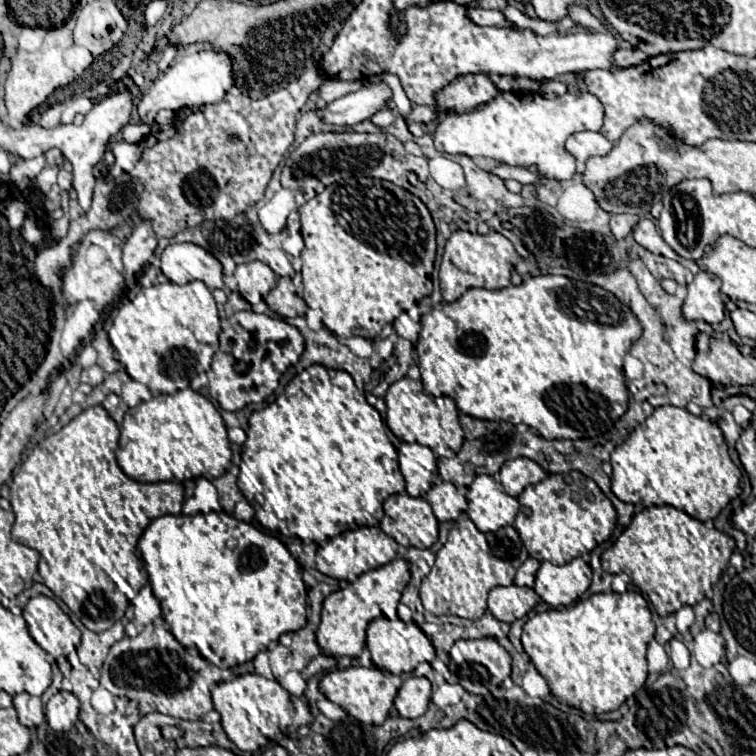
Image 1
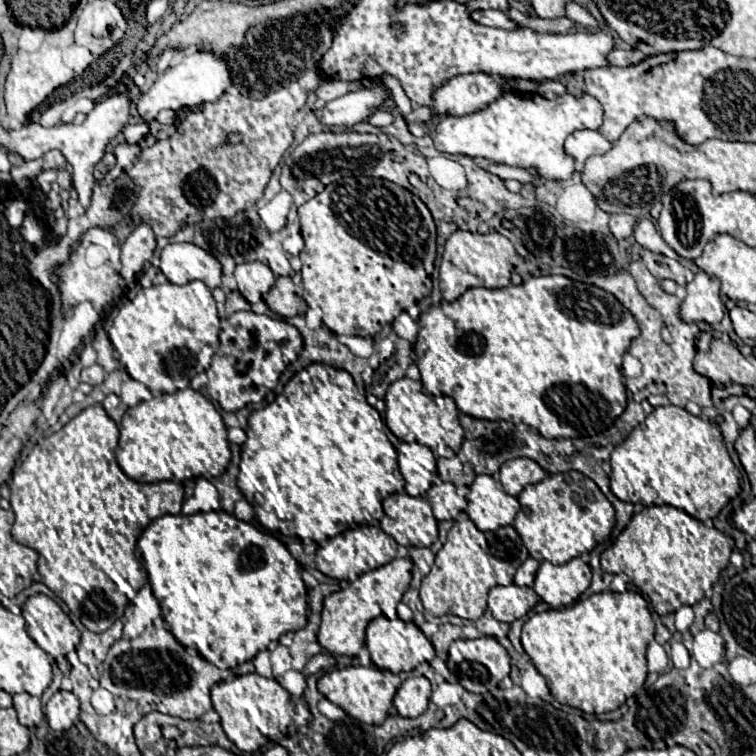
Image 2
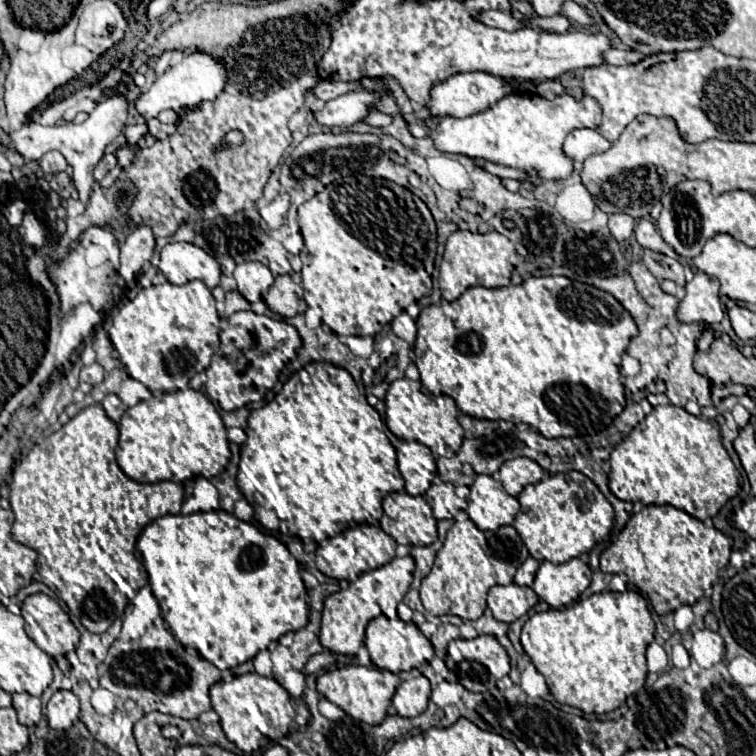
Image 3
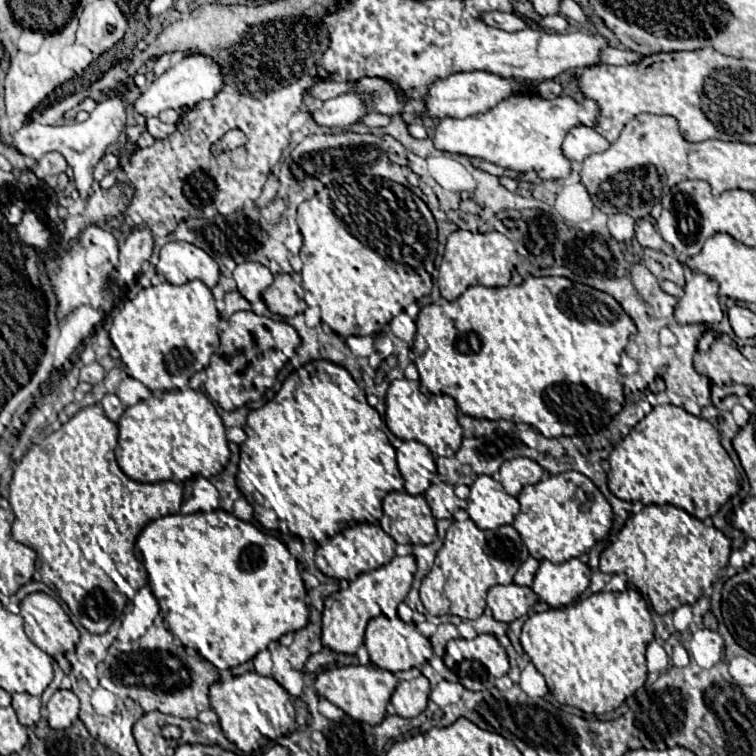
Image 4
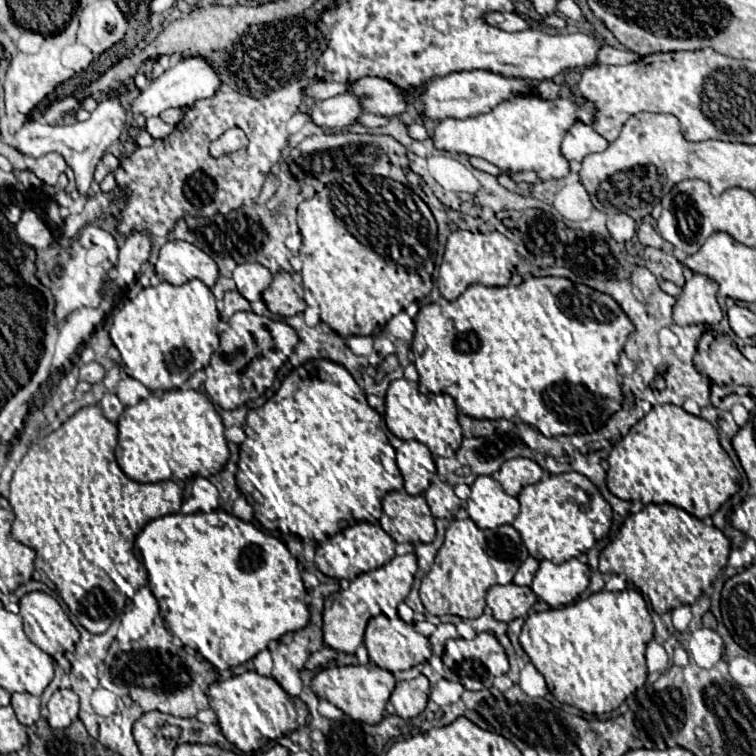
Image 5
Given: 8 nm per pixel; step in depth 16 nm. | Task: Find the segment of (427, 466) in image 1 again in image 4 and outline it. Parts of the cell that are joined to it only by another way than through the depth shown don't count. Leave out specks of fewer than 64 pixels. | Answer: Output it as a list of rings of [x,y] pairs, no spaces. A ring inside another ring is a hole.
[[[412,440],[412,442],[402,442],[396,454],[406,492],[412,496],[424,494],[436,476],[436,462],[432,452],[424,444]]]

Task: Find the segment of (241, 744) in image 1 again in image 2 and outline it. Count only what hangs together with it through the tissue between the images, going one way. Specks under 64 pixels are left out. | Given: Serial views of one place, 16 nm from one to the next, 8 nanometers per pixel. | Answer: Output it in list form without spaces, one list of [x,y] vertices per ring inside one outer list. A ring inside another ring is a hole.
[[[242,674],[230,682],[216,684],[212,688],[212,704],[222,718],[220,724],[226,736],[242,752],[256,752],[260,736],[280,742],[284,736],[292,736],[300,726],[308,726],[312,722],[308,704],[302,698],[288,694],[276,680],[258,674]]]

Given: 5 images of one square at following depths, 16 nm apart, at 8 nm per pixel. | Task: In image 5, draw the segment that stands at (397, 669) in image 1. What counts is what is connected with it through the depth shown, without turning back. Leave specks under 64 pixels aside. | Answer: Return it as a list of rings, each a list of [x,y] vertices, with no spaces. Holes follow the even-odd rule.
[[[384,614],[368,622],[364,646],[368,648],[370,660],[390,672],[410,670],[412,666],[428,662],[432,656],[432,648],[426,636],[416,632],[414,626],[412,638],[400,634]]]

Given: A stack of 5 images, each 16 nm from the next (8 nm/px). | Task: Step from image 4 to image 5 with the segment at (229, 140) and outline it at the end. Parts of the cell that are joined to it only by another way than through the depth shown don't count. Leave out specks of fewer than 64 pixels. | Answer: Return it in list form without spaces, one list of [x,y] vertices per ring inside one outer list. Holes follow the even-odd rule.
[[[232,128],[232,130],[226,130],[222,134],[222,138],[218,138],[216,142],[210,144],[210,154],[212,156],[222,156],[222,154],[228,154],[228,152],[234,152],[238,148],[244,148],[246,146],[246,136],[240,128]]]

